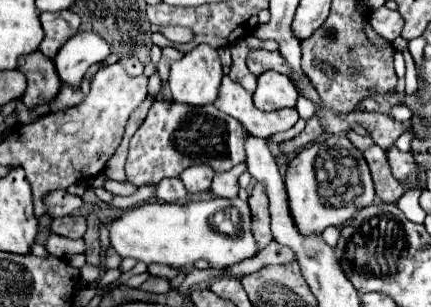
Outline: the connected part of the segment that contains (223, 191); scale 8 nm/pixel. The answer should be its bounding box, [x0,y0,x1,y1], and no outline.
[211,163,247,197]

